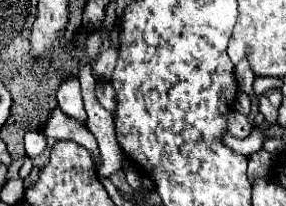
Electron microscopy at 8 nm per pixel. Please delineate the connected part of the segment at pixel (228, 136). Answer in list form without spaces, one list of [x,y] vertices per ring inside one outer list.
[[[255,129],[245,139],[234,137],[228,130],[224,133],[223,142],[234,151],[248,157],[252,153],[260,150],[265,141],[264,132],[261,129]]]

